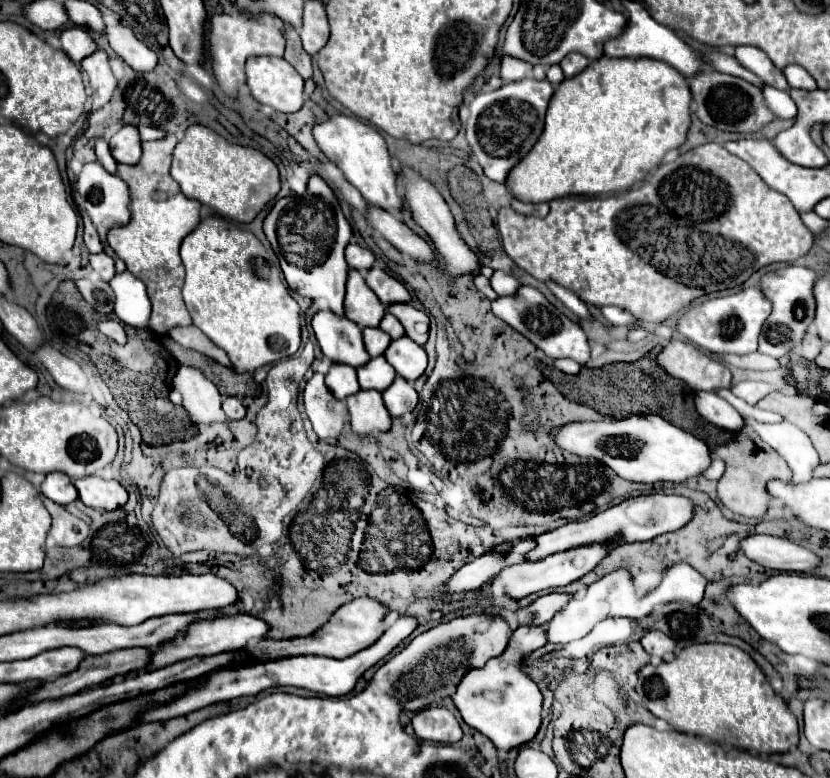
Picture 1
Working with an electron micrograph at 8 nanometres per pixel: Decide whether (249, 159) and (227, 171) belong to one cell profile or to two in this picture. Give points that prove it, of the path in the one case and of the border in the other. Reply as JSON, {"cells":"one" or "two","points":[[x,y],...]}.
{"cells":"one","points":[[240,167]]}

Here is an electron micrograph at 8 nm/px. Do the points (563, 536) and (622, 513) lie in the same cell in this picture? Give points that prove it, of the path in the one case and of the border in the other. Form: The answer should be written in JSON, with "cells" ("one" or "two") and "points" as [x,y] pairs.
{"cells":"one","points":[[592,531]]}

